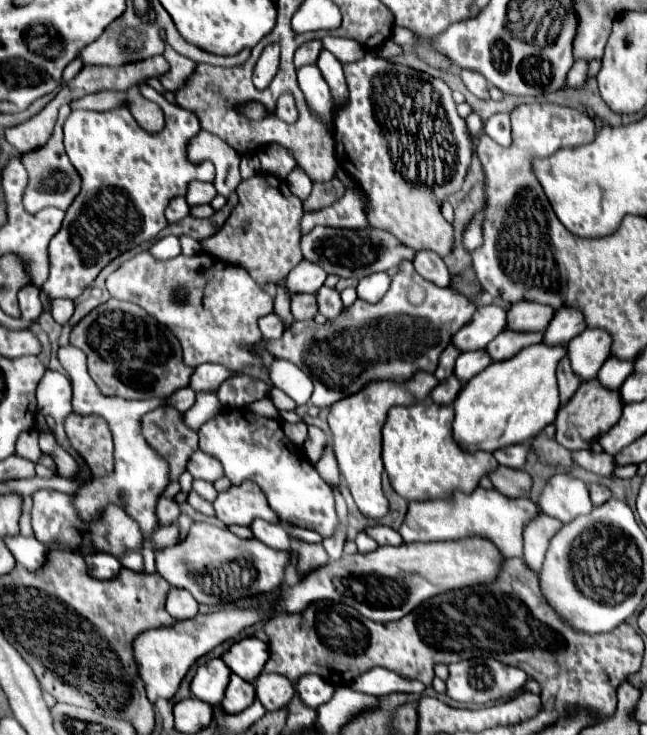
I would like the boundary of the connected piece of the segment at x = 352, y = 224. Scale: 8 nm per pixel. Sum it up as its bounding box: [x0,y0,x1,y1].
[301,189,369,233]

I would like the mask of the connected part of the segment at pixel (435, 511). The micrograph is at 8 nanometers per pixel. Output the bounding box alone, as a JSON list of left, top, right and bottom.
[399,487,537,557]

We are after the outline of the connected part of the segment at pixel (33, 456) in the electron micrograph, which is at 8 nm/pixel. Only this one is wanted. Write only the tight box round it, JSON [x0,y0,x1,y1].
[15,429,43,463]

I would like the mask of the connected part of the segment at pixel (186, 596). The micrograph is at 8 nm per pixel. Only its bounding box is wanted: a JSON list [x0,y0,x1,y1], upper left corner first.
[167,587,199,619]

